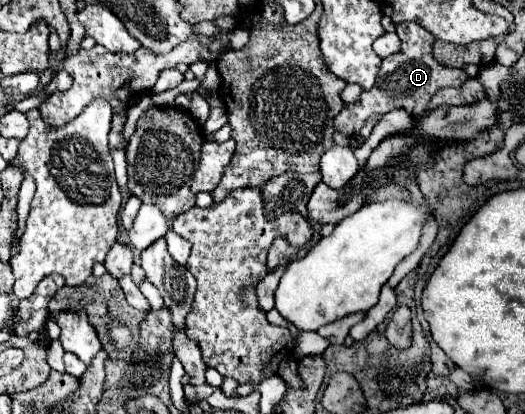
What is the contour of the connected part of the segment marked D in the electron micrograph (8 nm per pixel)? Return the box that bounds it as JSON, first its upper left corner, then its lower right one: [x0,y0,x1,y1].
[334,23,468,135]

